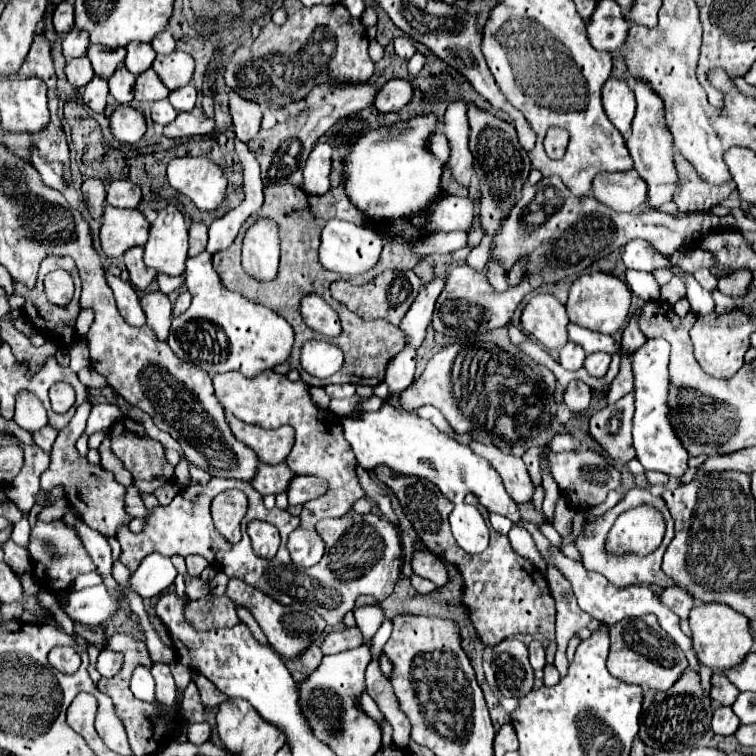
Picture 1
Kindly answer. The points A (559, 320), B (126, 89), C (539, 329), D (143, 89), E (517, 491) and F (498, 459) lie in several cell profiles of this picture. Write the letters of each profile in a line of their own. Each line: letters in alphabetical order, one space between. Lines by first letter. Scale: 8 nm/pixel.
A C
B
D
E F

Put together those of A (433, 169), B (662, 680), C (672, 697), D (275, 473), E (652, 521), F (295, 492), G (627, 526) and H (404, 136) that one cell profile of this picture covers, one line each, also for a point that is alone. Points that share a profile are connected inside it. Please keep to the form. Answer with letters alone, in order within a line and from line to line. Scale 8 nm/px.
A H
B
C
D
E G
F

